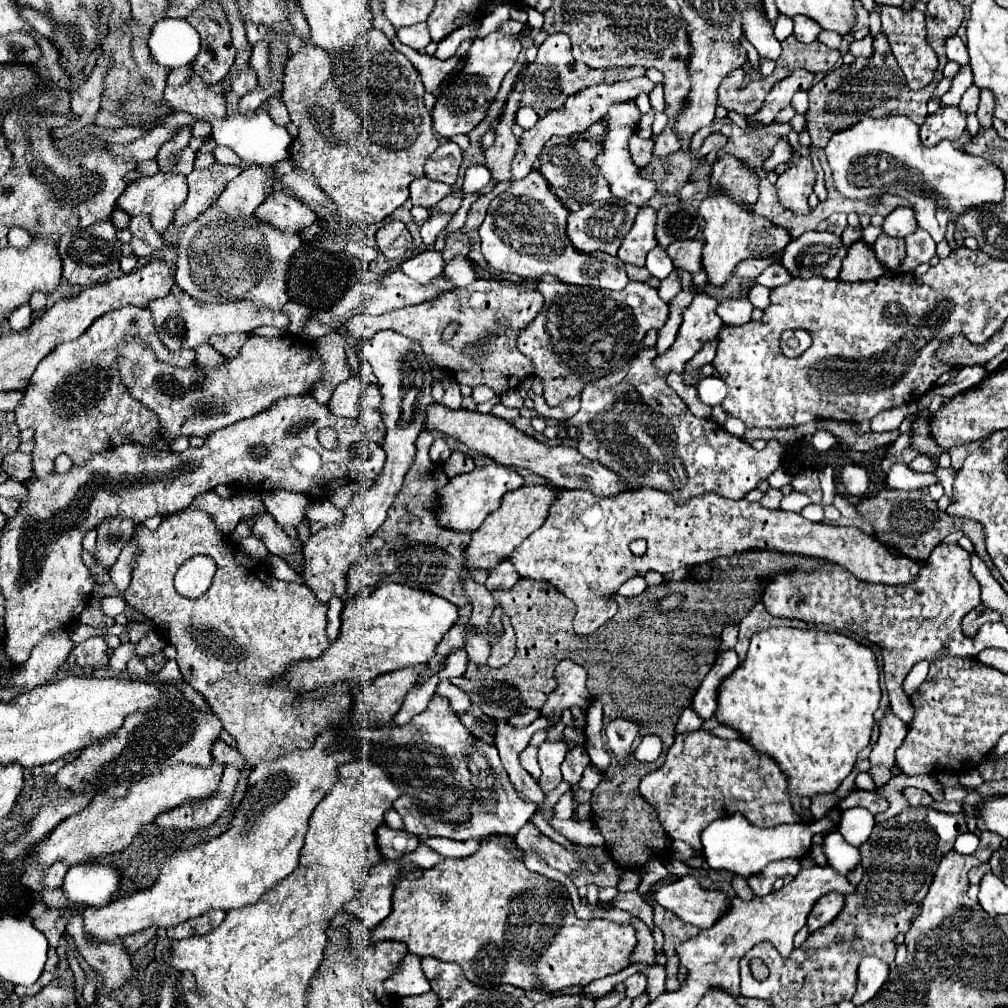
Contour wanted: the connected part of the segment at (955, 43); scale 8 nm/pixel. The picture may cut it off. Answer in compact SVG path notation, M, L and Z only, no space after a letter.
M949 37L947 41L947 57L949 61L957 61L959 65L967 65L969 63L969 51L965 49L965 43L961 41L961 37Z

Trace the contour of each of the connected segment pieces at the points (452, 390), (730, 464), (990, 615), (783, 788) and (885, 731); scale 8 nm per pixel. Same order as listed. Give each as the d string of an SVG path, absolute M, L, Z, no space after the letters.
M447 381L445 383L445 397L443 397L443 405L451 407L451 409L461 408L463 395L459 391L459 385L455 381Z
M655 349L641 351L633 363L629 375L615 387L597 389L585 387L581 393L581 409L569 421L579 429L579 451L583 457L613 469L629 485L631 489L653 487L663 493L669 493L675 501L689 501L693 497L703 497L703 493L719 493L727 499L741 499L751 489L757 487L761 479L767 479L777 467L781 459L781 445L777 441L769 441L765 449L757 451L747 441L723 431L723 427L711 419L695 417L683 399L665 383L665 377L657 373L653 367L653 359L657 357Z
M979 605L975 609L971 609L971 613L967 613L965 617L965 635L973 637L977 635L977 629L985 623L985 621L997 621L1001 619L1001 615L993 609L987 609L985 605Z
M705 729L675 735L665 763L643 777L639 785L645 801L655 807L667 835L693 847L695 857L703 855L701 831L719 817L741 813L757 827L797 823L799 815L793 811L787 789L789 779L769 755L757 753L747 741L719 739Z
M887 713L881 719L881 735L879 735L877 743L873 745L869 763L885 765L885 767L893 769L895 767L895 751L903 745L905 735L907 735L907 725L893 713Z

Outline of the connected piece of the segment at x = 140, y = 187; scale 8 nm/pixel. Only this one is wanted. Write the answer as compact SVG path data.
M157 173L153 177L143 177L137 183L131 183L123 191L123 195L119 197L117 207L123 209L129 215L139 215L139 213L147 215L151 219L155 231L163 233L169 227L169 223L173 221L177 207L181 207L185 203L187 193L189 193L189 187L187 187L187 177L185 175L179 175L179 173Z

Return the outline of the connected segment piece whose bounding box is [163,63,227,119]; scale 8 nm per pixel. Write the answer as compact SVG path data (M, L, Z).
M189 63L191 77L187 83L181 87L167 87L165 89L165 99L175 111L185 111L191 113L195 119L209 119L209 117L225 117L225 105L227 101L223 99L221 93L215 93L201 77L197 77L193 63Z

